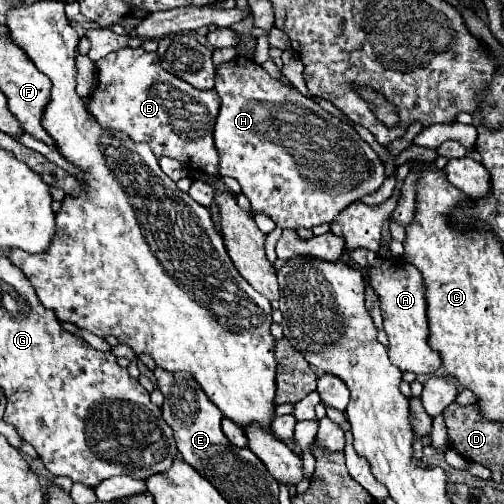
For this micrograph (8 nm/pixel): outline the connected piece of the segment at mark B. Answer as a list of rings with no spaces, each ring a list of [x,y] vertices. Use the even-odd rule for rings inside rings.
[[[126,47],[96,61],[96,87],[90,99],[90,113],[102,129],[122,131],[134,141],[148,143],[158,159],[170,157],[190,171],[218,175],[220,153],[214,145],[214,125],[220,97],[214,89],[198,91],[164,71],[156,53]]]

